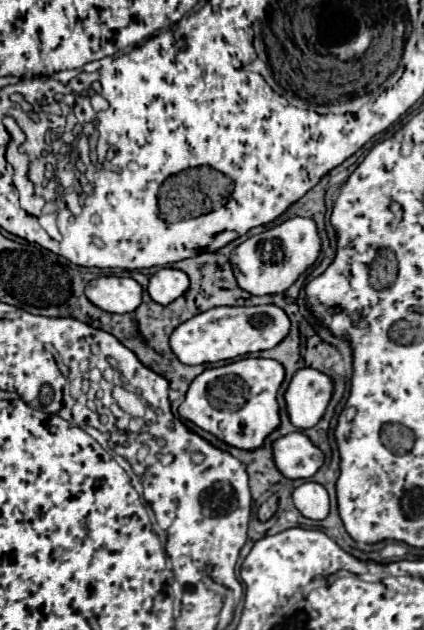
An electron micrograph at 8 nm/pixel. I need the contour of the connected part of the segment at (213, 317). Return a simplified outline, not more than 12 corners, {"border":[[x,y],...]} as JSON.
{"border":[[276,305],[214,307],[170,335],[186,365],[276,347],[290,333]]}

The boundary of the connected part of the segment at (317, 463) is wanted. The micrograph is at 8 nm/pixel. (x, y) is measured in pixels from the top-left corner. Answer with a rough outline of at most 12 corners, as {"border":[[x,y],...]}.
{"border":[[298,431],[274,441],[284,477],[310,479],[324,453]]}

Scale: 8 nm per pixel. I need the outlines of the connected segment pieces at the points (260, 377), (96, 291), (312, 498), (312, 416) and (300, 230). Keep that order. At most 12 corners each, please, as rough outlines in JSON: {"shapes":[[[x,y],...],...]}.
{"shapes":[[[246,357],[204,369],[178,415],[256,451],[280,427],[284,367]],[[98,277],[86,297],[108,313],[130,313],[142,287],[130,277]],[[318,483],[294,489],[296,509],[314,521],[328,517],[328,493]],[[310,367],[292,377],[284,395],[292,425],[322,419],[334,381]],[[292,217],[232,251],[238,285],[276,295],[318,259],[314,219]]]}

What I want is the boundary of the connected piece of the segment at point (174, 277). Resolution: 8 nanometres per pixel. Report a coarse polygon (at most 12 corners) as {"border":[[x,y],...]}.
{"border":[[162,267],[150,277],[148,293],[168,305],[188,289],[184,271]]}

